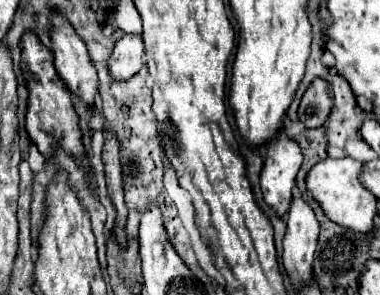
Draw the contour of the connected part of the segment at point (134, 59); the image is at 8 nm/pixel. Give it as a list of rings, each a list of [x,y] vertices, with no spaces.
[[[124,35],[122,39],[118,39],[114,53],[108,61],[112,77],[118,81],[124,81],[136,75],[144,65],[142,55],[144,55],[142,35]]]

